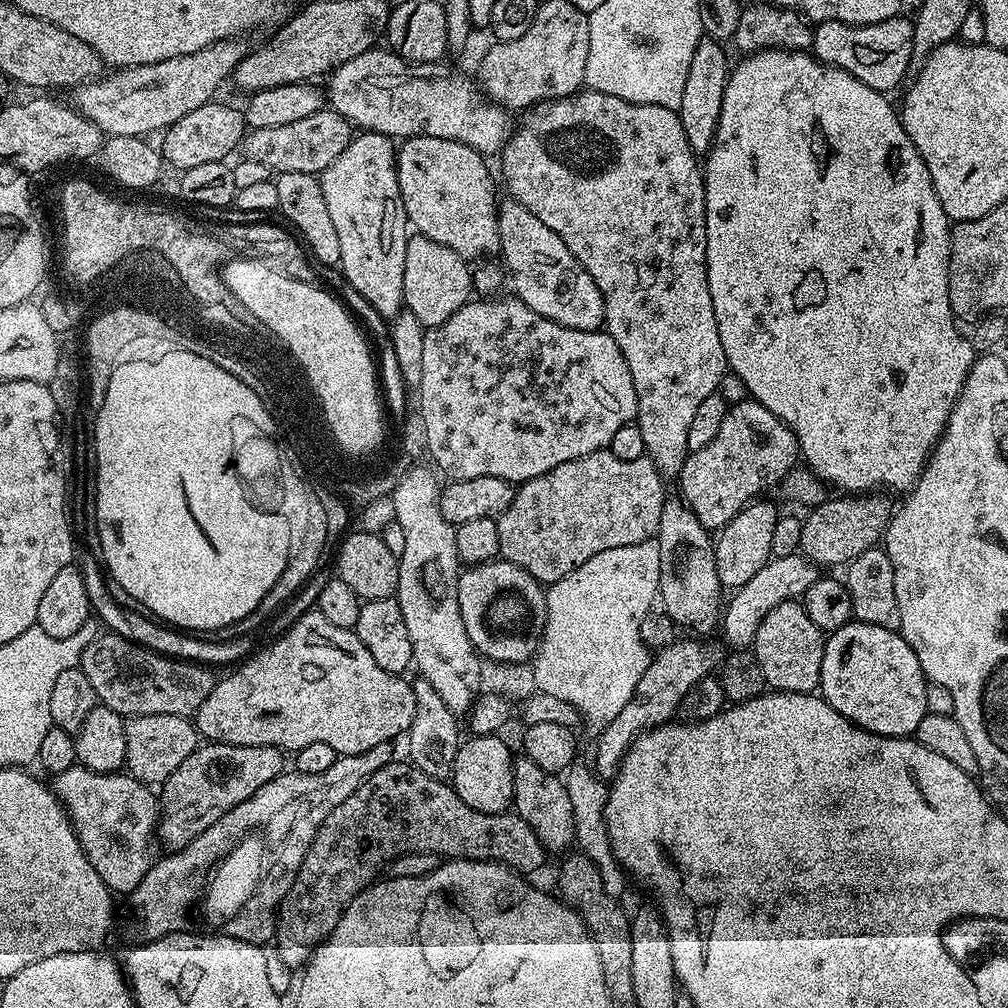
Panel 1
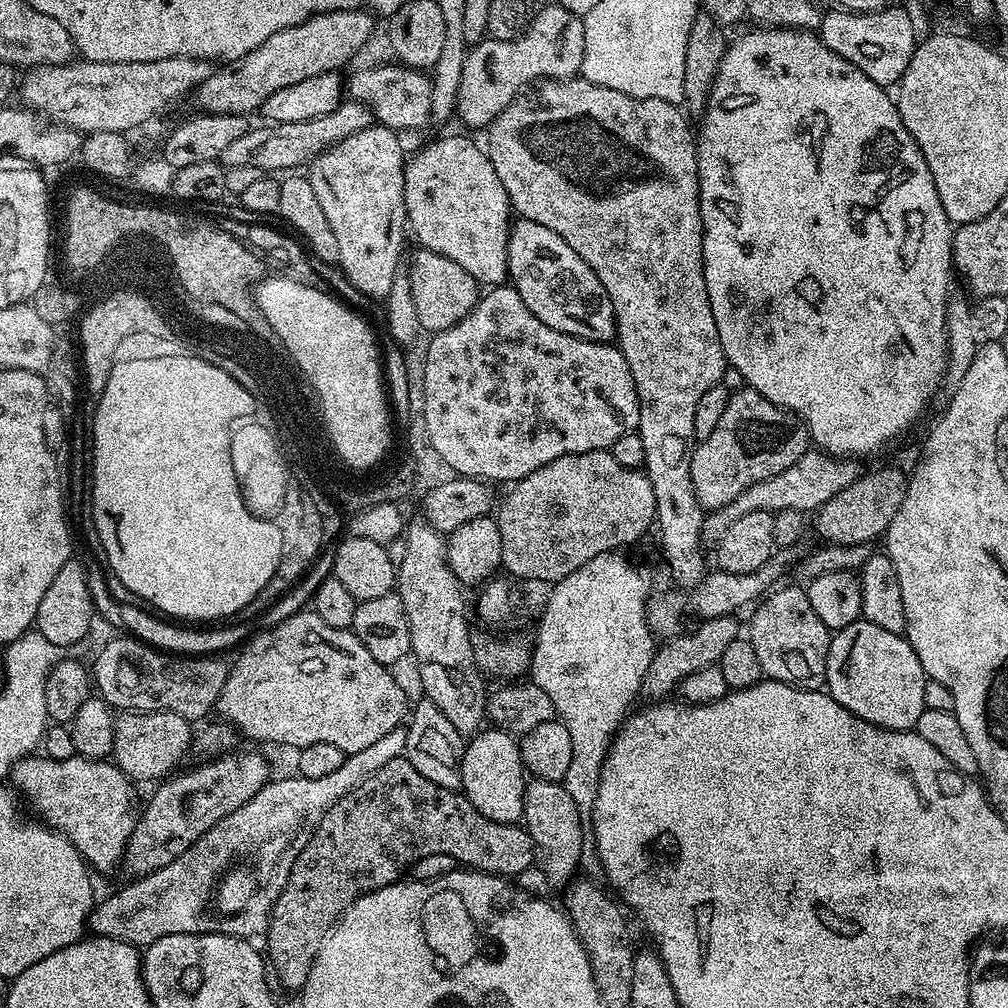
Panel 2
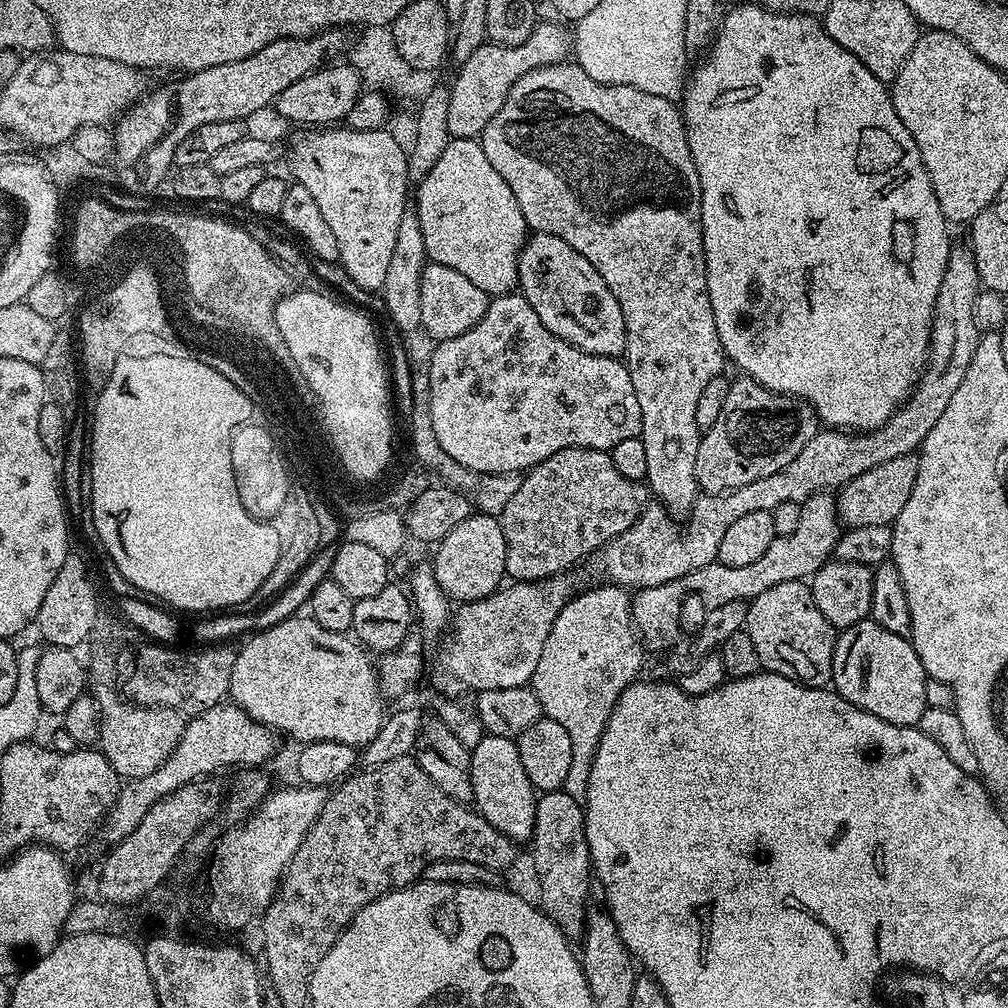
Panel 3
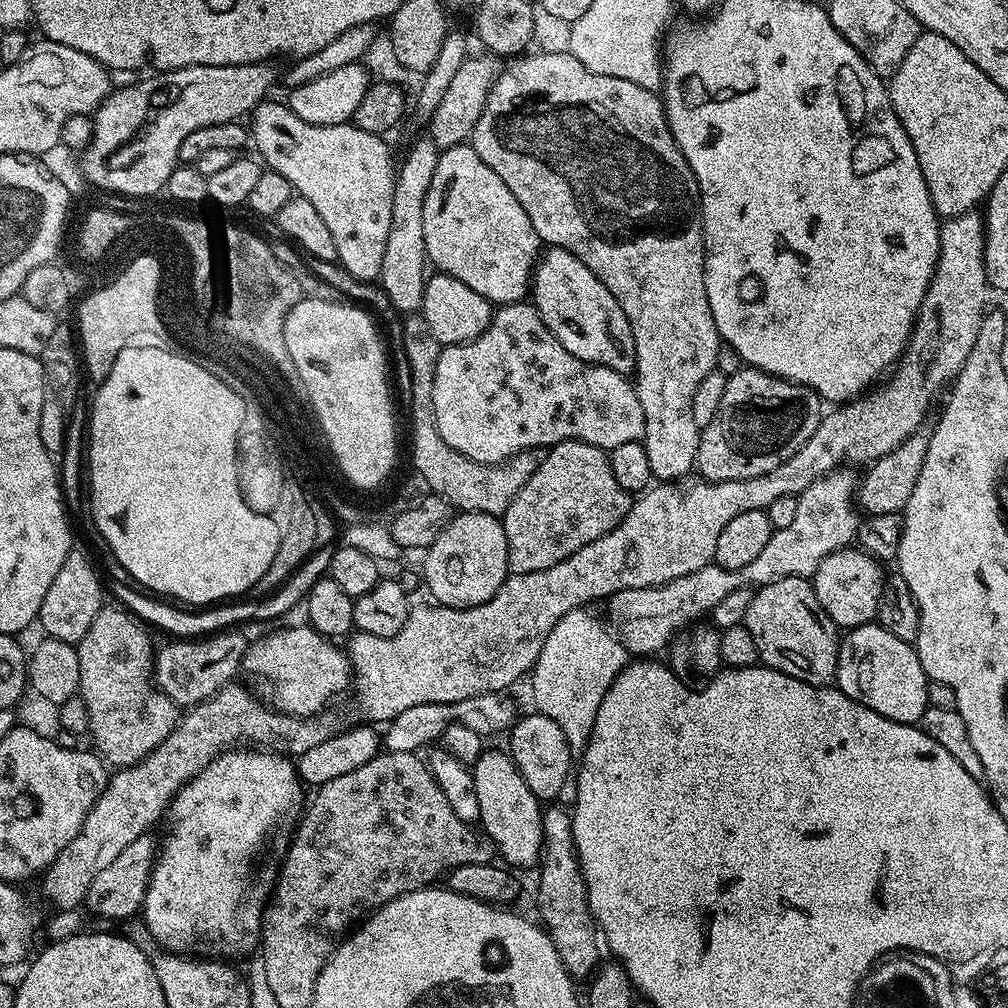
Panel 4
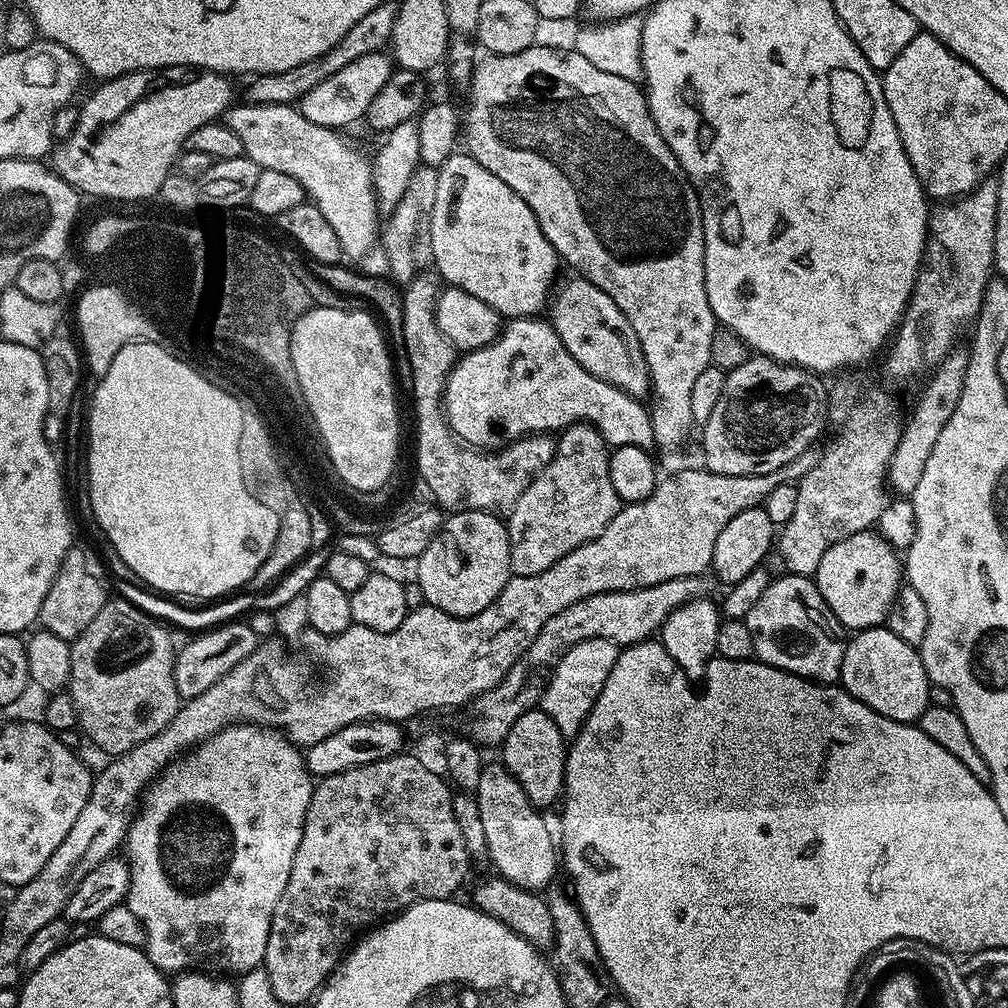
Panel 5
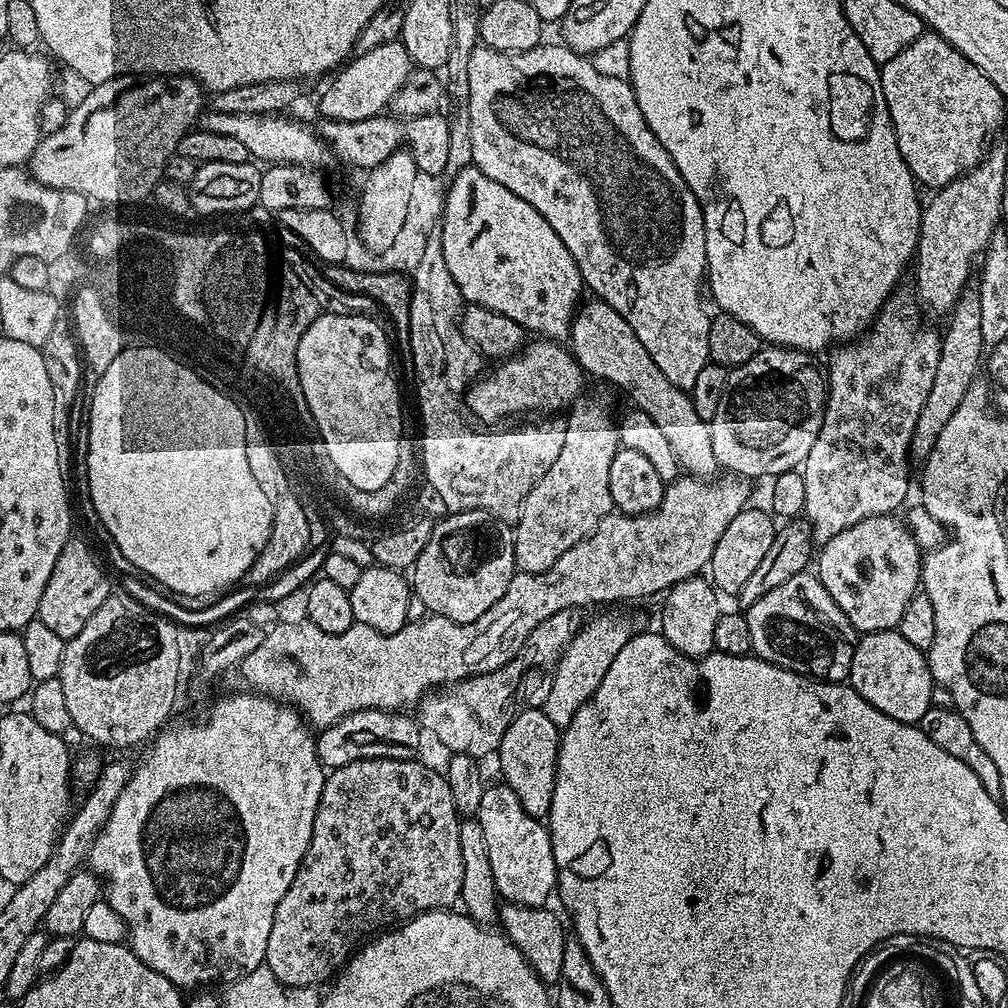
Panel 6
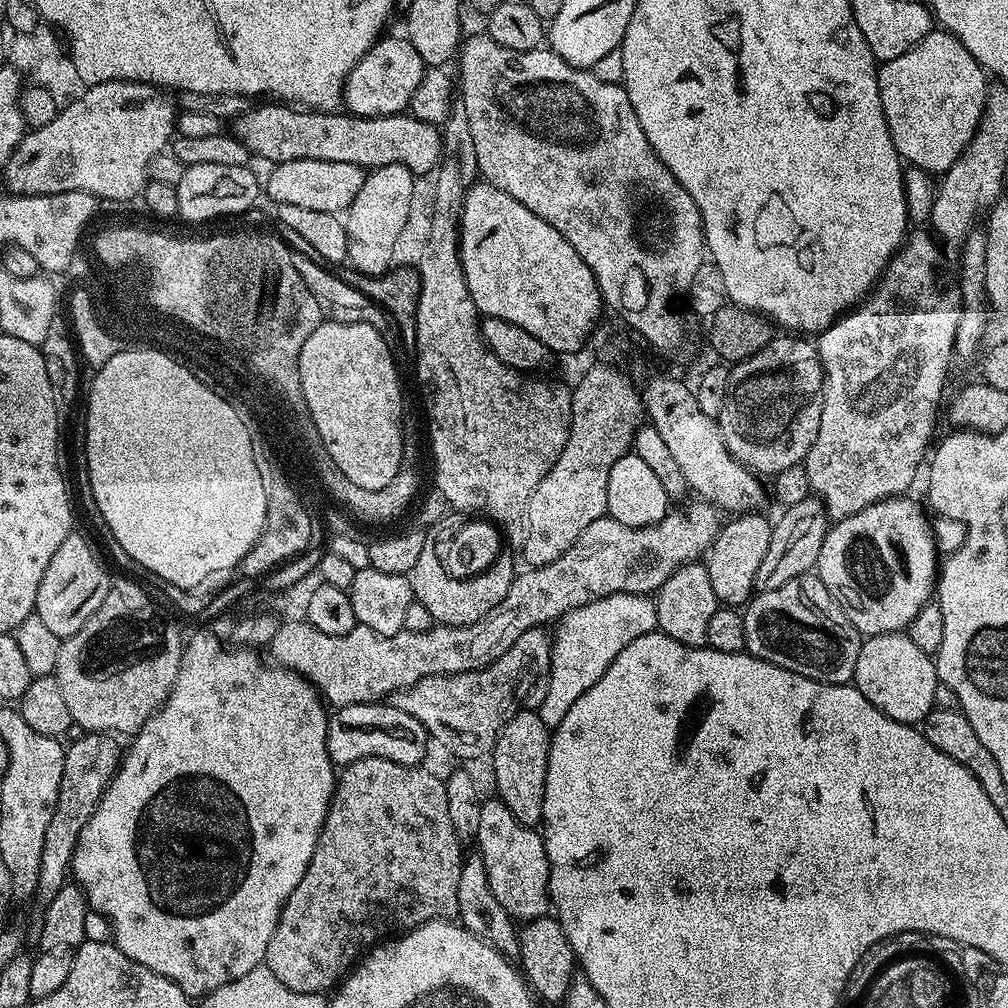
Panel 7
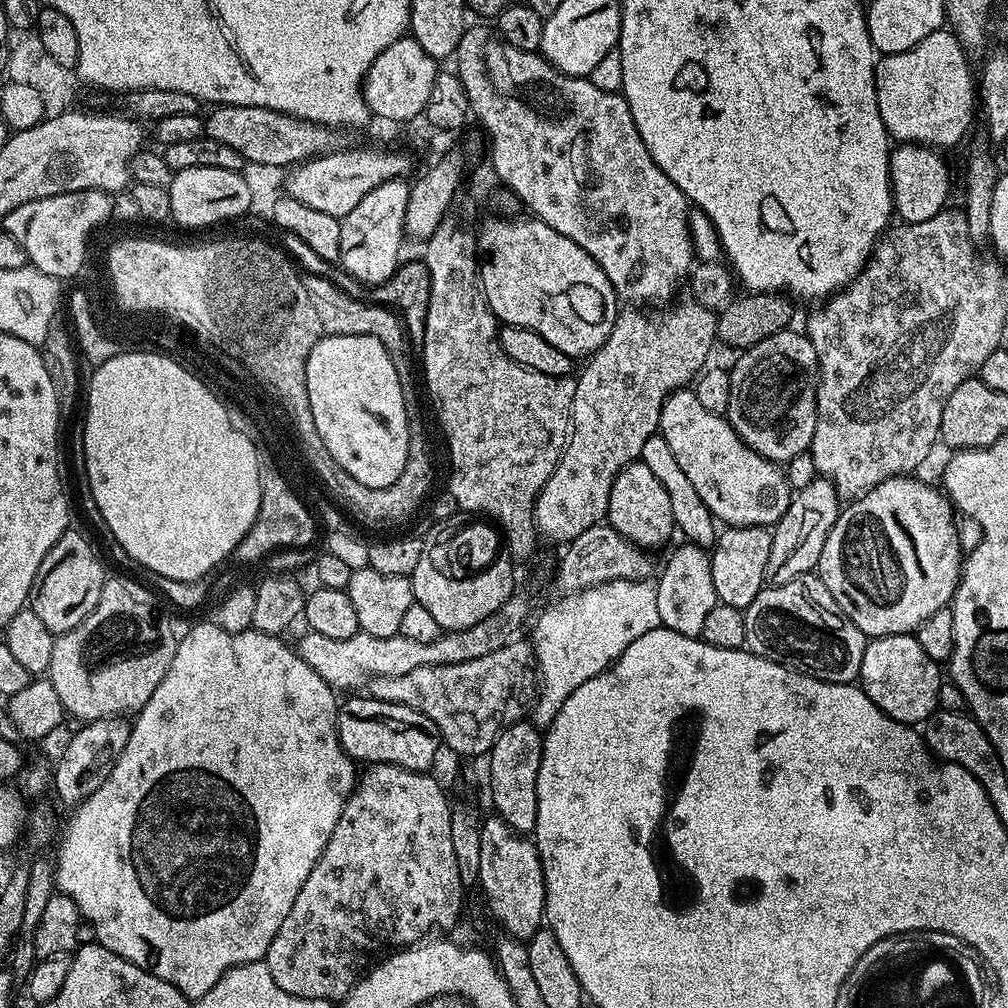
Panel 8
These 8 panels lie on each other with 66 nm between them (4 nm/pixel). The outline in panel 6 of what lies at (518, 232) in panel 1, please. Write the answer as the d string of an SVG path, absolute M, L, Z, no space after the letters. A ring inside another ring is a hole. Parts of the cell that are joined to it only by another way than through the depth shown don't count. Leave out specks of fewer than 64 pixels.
M588 298L577 307L571 324L570 351L589 377L597 376L608 384L617 384L636 403L633 405L639 411L658 422L662 434L666 434L666 442L670 442L670 450L674 450L676 461L687 475L701 478L717 475L709 421L698 418L691 395L685 389L674 386L666 374L654 366L654 358L650 358L646 346L638 342L638 334L630 330L630 322L626 322L614 306Z

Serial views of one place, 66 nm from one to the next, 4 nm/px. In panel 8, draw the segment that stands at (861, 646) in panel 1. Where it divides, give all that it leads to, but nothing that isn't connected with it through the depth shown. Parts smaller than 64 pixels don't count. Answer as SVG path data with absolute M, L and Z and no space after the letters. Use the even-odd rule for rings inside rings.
M915 635L878 636L869 639L862 654L859 687L887 716L909 726L923 725L937 711L942 683L942 668L918 646Z

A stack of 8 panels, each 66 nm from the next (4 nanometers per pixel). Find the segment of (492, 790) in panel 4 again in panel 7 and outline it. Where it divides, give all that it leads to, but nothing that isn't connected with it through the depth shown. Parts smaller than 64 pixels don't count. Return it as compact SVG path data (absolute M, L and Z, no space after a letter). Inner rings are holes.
M498 798L485 799L481 806L481 814L478 817L478 832L474 841L478 854L482 858L482 862L486 862L486 878L490 882L490 891L493 892L494 898L498 898L498 903L502 905L502 910L506 910L506 914L510 914L513 921L527 922L536 920L540 916L549 915L550 901L548 898L548 859L546 858L546 846L544 845L543 835L536 828L527 828L522 826L522 822L518 822L518 818L514 818L514 814L509 810Z

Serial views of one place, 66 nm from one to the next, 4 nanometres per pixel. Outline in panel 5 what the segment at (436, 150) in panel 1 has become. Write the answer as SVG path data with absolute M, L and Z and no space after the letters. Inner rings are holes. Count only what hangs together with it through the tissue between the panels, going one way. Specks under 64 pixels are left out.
M457 150L446 158L436 174L436 193L430 205L430 215L426 220L426 236L432 247L432 260L440 271L439 279L445 285L466 290L474 298L482 298L486 306L493 308L504 318L518 316L539 317L540 312L549 307L550 284L556 271L562 268L560 255L546 242L538 226L538 218L502 178L497 178L467 151Z

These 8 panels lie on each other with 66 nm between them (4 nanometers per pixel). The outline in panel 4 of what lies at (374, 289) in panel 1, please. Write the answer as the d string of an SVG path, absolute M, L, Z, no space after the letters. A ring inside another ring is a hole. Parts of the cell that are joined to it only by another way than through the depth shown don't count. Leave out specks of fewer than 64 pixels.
M265 102L259 104L252 113L250 113L250 144L254 149L255 155L271 171L282 174L282 178L286 178L286 182L290 182L293 186L295 195L306 198L306 202L314 205L314 210L318 210L318 215L326 222L326 227L329 228L330 234L334 234L334 246L336 247L336 260L346 270L350 270L350 274L354 274L354 278L359 280L375 281L379 277L382 270L382 254L386 254L386 238L390 238L390 214L394 206L394 186L396 185L397 165L392 164L392 152L388 149L388 144L383 135L367 132L361 128L357 128L355 124L349 122L347 124L311 124L310 122L302 122L302 118L298 118L298 114L294 114L288 108L287 103L271 104Z

